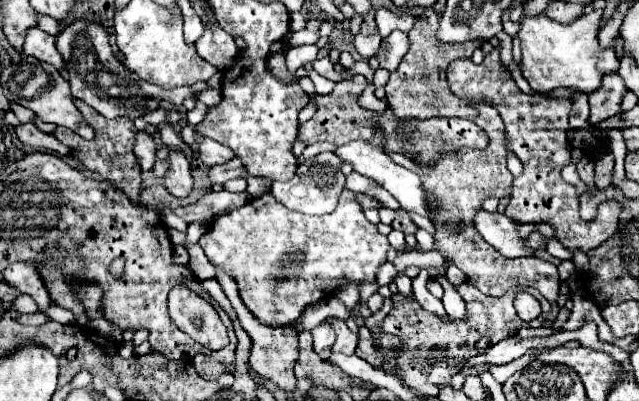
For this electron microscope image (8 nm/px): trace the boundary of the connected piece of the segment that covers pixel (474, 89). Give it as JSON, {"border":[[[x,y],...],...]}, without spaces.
{"border":[[[498,48],[486,54],[482,64],[474,64],[472,60],[456,60],[448,68],[448,84],[450,90],[466,100],[480,100],[492,104],[504,120],[506,136],[510,138],[512,152],[524,164],[524,172],[514,180],[512,200],[506,208],[506,216],[514,222],[546,222],[556,230],[558,240],[568,250],[592,250],[608,240],[616,232],[618,216],[622,206],[618,200],[604,200],[598,206],[594,220],[582,220],[578,212],[578,190],[564,182],[560,170],[570,162],[570,142],[566,140],[568,114],[572,110],[570,100],[548,98],[544,94],[524,94],[510,72],[502,68]]]}

